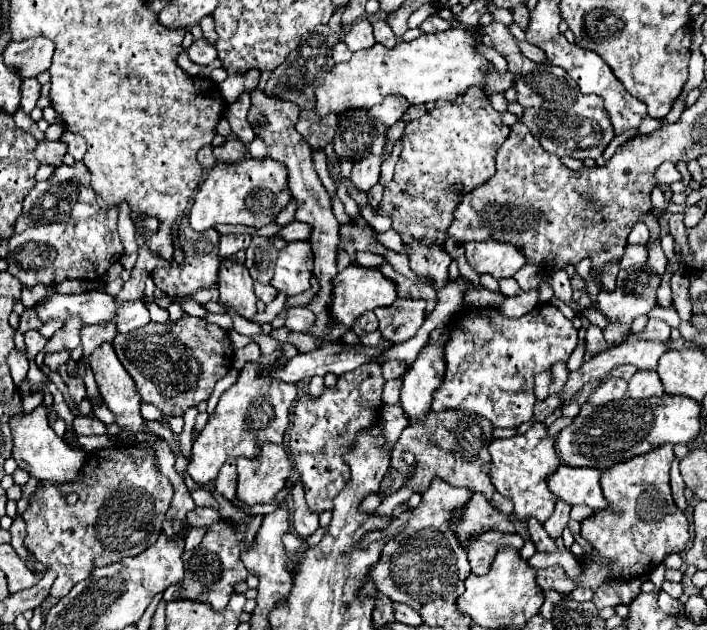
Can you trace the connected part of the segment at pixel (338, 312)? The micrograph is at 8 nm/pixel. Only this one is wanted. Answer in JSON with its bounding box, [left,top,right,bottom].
[331,265,397,327]

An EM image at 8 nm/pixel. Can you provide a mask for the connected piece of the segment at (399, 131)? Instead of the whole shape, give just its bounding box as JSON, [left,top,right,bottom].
[383,121,407,159]

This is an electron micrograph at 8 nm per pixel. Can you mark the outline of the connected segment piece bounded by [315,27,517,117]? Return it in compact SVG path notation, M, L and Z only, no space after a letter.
M451 27L445 33L421 35L409 43L401 41L393 49L383 45L373 45L367 51L357 51L347 63L335 65L327 75L323 85L317 87L317 115L325 117L329 113L341 115L355 107L373 107L381 103L387 95L401 95L409 105L429 103L437 99L455 101L455 97L465 95L469 87L489 89L493 93L505 93L517 81L517 75L505 71L499 73L479 51L479 41L467 29Z

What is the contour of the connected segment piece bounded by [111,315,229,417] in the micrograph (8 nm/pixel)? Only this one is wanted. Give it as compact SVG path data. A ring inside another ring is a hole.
M183 315L179 321L167 321L167 323L149 323L141 329L135 329L135 331L129 331L129 333L117 333L115 339L111 341L113 347L115 347L115 353L119 357L119 361L123 363L123 367L127 369L127 373L133 377L141 397L145 403L153 403L163 415L179 415L183 417L185 411L189 407L195 407L197 403L201 403L201 397L207 399L215 387L215 373L209 373L205 367L203 367L203 361L201 361L201 337L211 337L211 351L219 351L219 337L225 337L225 343L227 343L227 333L217 327L217 325L207 325L205 319L197 319L197 317L189 317L189 315Z

